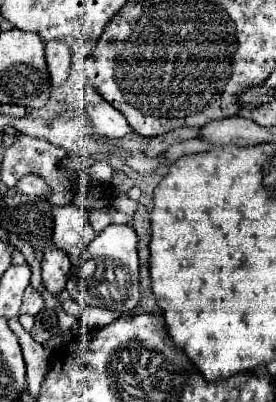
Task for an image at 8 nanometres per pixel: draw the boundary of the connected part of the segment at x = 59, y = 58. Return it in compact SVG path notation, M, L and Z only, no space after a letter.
M61 40L47 42L45 44L45 60L47 60L51 88L61 86L67 80L67 76L69 76L71 48L65 42L61 42Z

